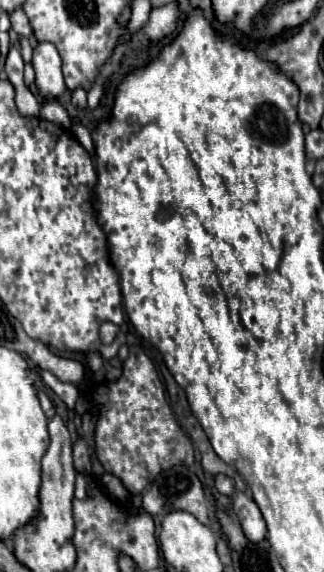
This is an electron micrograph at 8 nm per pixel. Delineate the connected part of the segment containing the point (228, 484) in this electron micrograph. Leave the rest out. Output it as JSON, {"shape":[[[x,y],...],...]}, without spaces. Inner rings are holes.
{"shape":[[[218,475],[216,477],[216,489],[222,493],[222,495],[228,495],[232,497],[234,495],[234,481],[226,475]]]}

